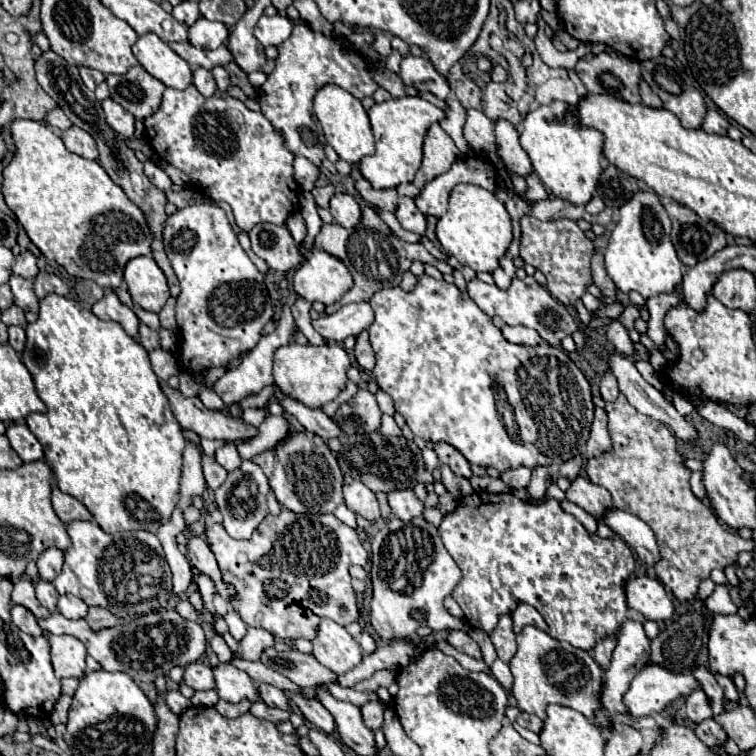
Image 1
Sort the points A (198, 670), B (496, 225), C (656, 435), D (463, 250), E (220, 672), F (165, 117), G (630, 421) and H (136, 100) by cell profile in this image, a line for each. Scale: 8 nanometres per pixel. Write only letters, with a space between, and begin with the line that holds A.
A
B D
C G
E
F
H

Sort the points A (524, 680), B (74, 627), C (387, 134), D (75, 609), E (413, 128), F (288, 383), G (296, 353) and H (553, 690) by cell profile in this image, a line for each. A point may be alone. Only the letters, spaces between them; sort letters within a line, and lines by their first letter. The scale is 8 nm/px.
A H
B
C E
D
F G

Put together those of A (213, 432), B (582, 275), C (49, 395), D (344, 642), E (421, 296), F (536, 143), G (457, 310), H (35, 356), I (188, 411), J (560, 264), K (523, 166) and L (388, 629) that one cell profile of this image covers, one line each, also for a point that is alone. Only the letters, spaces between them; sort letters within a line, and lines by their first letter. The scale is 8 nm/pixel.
A I
B J
C H
D
E G
F
K
L

